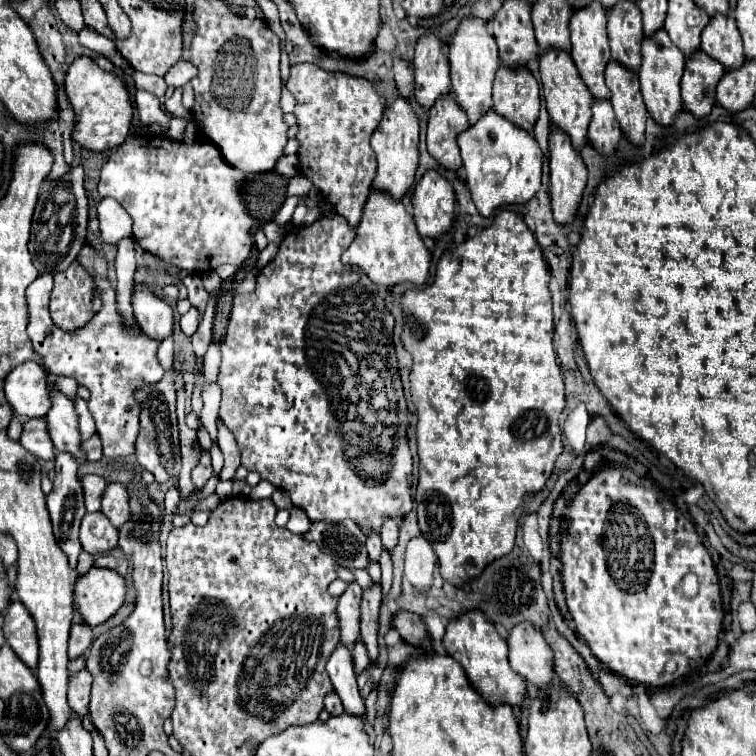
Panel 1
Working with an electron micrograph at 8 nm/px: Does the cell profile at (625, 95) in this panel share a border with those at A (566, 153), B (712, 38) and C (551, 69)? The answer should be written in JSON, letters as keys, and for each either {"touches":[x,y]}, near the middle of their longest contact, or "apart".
{"A":"apart","B":"apart","C":"apart"}

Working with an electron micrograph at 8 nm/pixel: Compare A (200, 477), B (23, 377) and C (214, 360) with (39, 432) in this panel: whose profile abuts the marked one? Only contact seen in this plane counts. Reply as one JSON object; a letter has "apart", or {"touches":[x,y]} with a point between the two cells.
{"A":"apart","B":{"touches":[35,417]},"C":"apart"}

